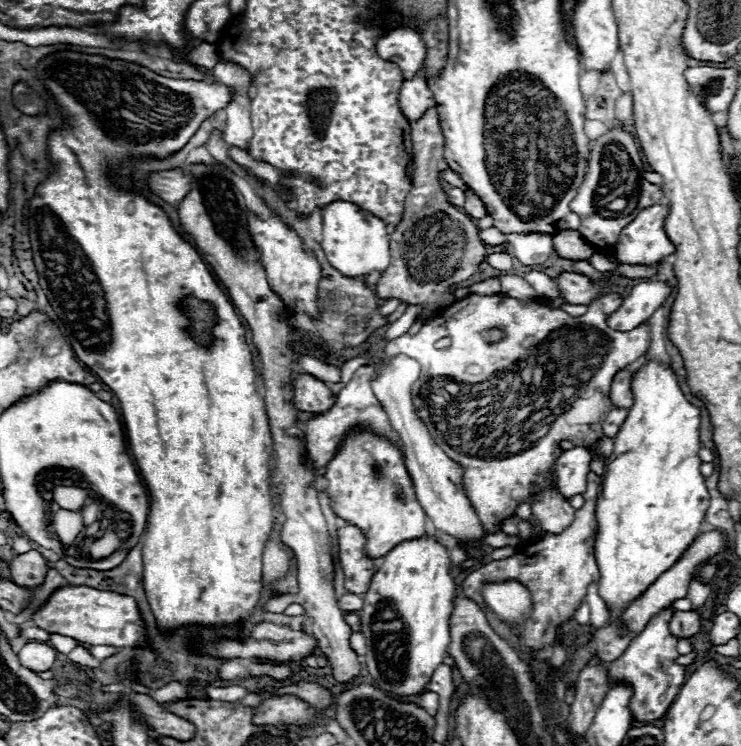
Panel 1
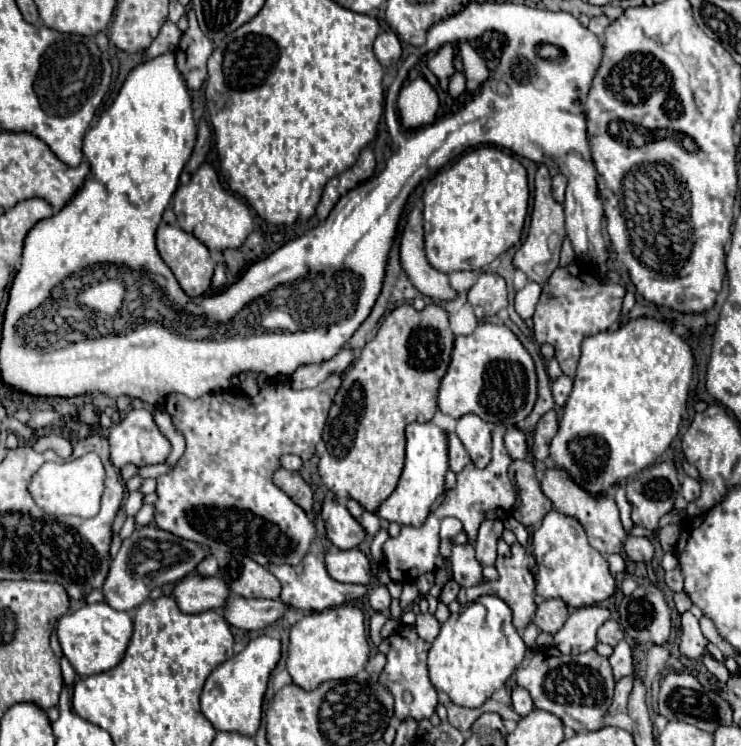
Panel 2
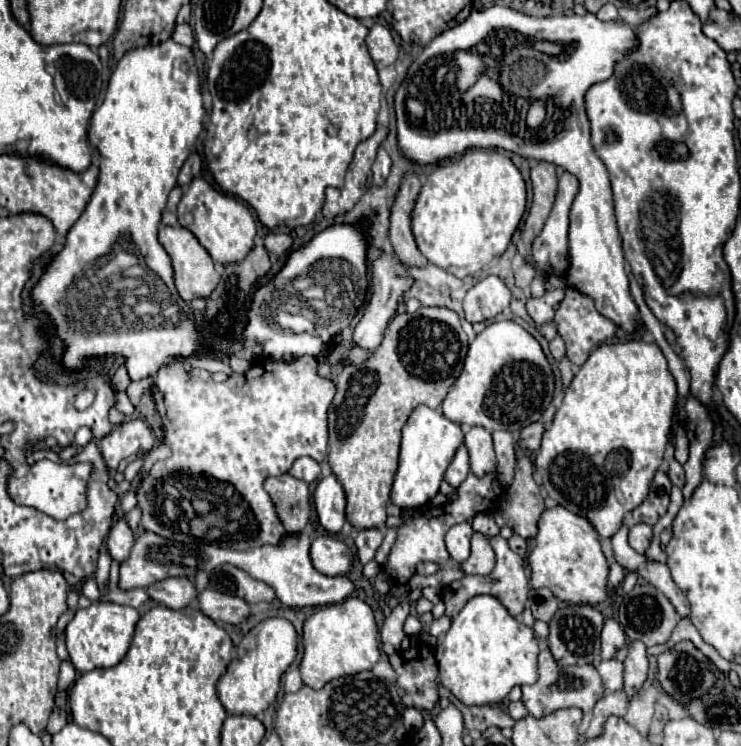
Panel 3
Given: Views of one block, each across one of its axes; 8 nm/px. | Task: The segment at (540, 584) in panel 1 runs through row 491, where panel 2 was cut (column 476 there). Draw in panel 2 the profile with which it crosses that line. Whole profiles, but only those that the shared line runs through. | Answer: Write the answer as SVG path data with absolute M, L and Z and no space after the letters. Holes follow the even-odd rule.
M514 544L510 558L498 556L498 560L496 560L496 570L498 570L496 582L486 582L486 584L472 586L472 588L462 588L456 600L460 604L468 604L468 602L474 602L476 598L480 598L484 594L494 594L510 606L510 610L514 612L514 626L516 626L518 632L522 632L534 620L534 610L536 610L536 602L534 602L536 586L534 586L534 576L530 572L530 564L534 564L534 558L520 544Z

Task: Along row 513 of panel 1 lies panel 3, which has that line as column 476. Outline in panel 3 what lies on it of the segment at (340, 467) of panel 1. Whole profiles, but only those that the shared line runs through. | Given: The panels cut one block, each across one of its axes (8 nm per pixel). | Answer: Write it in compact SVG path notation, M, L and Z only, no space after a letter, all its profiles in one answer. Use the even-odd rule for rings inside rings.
M502 320L488 324L468 346L468 354L464 360L464 370L450 388L448 396L442 402L442 412L448 420L460 426L482 426L486 430L510 430L518 434L524 426L540 420L540 412L548 408L554 392L554 378L550 364L534 336L530 336L520 324L514 320Z

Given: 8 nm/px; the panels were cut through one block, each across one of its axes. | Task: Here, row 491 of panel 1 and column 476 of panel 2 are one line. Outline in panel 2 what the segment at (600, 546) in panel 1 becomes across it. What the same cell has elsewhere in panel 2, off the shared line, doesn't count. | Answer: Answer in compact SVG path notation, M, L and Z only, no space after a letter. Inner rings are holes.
M486 596L486 606L482 602L472 602L460 612L450 614L450 618L442 624L440 634L432 642L428 650L428 674L430 682L436 690L442 690L450 696L450 700L458 706L478 708L482 706L498 688L506 684L506 680L514 674L516 666L524 660L526 646L518 636L516 628L512 626L512 610L502 602L498 596Z

